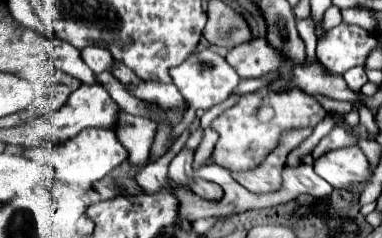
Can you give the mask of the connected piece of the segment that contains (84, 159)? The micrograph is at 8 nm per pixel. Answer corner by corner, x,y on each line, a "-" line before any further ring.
81,130
75,138
65,140
57,146
39,146
39,148
19,148
19,154
25,158
39,162
39,164
51,164
55,170
55,182
65,186
77,186
77,188
89,188
97,180
101,180
107,172
111,172
115,166
119,166
123,160
127,160
127,150
119,144
117,136
111,130

